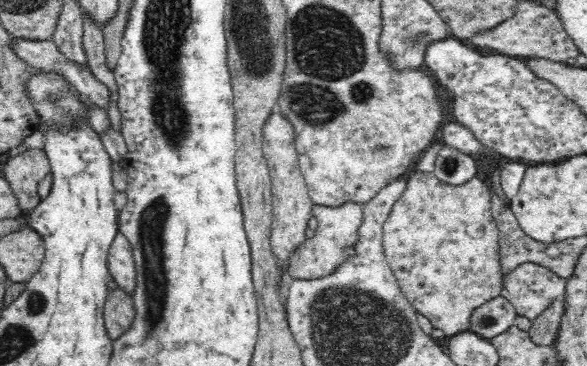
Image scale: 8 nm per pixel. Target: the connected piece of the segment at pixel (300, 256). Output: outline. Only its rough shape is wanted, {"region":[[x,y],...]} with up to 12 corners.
{"region":[[358,203],[316,204],[315,236],[296,249],[289,279],[318,279],[348,257]]}

